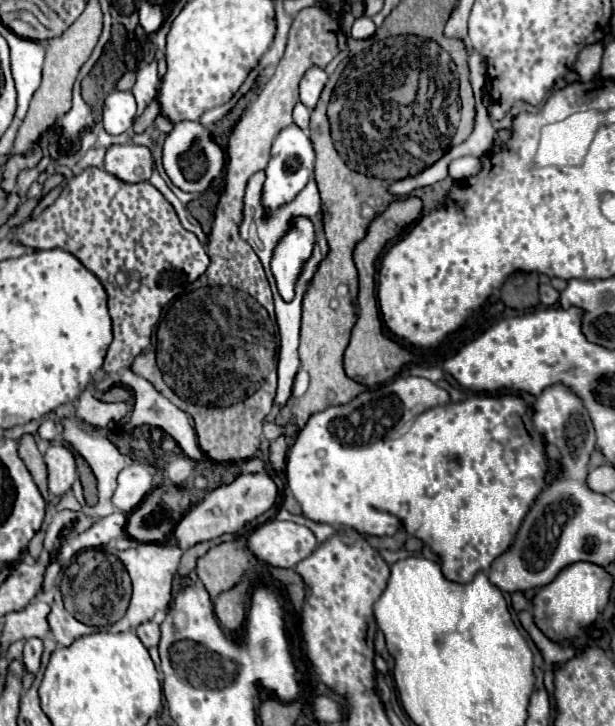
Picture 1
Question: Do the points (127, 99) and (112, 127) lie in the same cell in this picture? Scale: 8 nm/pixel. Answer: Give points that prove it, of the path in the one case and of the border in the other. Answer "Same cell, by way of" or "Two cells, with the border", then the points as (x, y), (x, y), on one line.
Same cell, by way of (118, 113)

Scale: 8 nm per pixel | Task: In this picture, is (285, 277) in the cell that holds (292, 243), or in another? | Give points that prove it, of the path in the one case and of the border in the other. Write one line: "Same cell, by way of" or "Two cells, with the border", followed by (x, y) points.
Same cell, by way of (286, 276)

